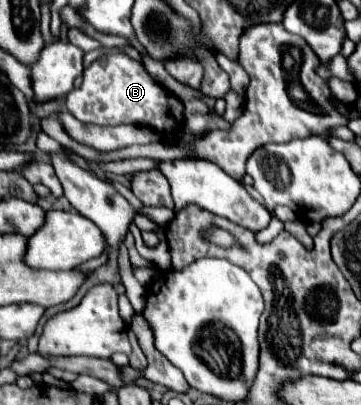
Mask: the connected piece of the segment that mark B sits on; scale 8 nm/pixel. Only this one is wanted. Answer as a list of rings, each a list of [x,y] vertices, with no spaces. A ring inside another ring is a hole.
[[[123,53],[107,55],[87,67],[83,71],[83,85],[79,89],[73,89],[65,97],[65,103],[67,109],[83,123],[133,123],[157,129],[159,133],[171,133],[183,121],[183,103],[177,97],[169,97],[139,61],[133,61]]]

